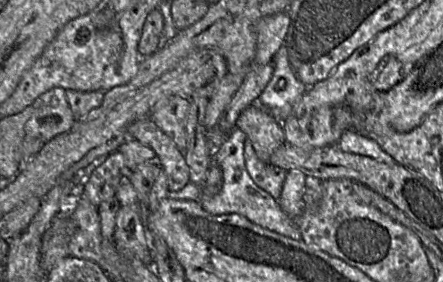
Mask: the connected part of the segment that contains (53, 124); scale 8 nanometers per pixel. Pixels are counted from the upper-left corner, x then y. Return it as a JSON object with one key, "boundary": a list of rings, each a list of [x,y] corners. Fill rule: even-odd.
{"boundary":[[[54,87],[40,95],[31,106],[33,112],[25,123],[25,136],[46,143],[75,126],[76,121],[66,98],[66,90],[61,87]]]}

